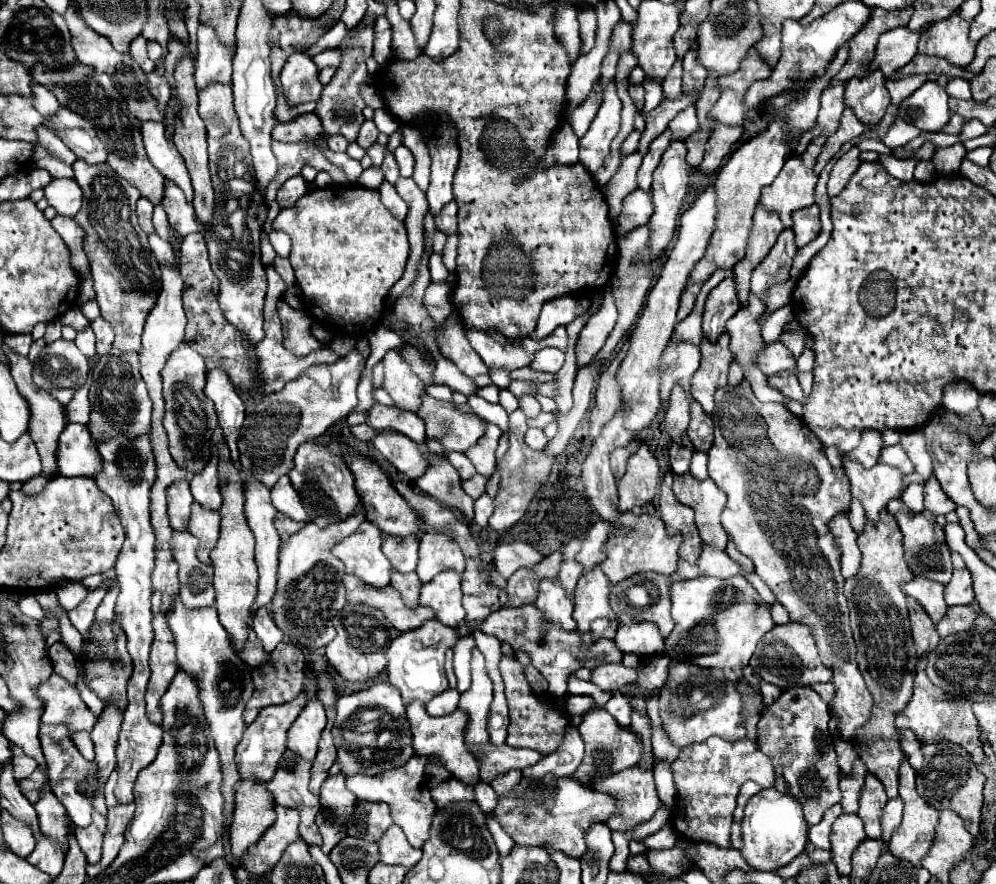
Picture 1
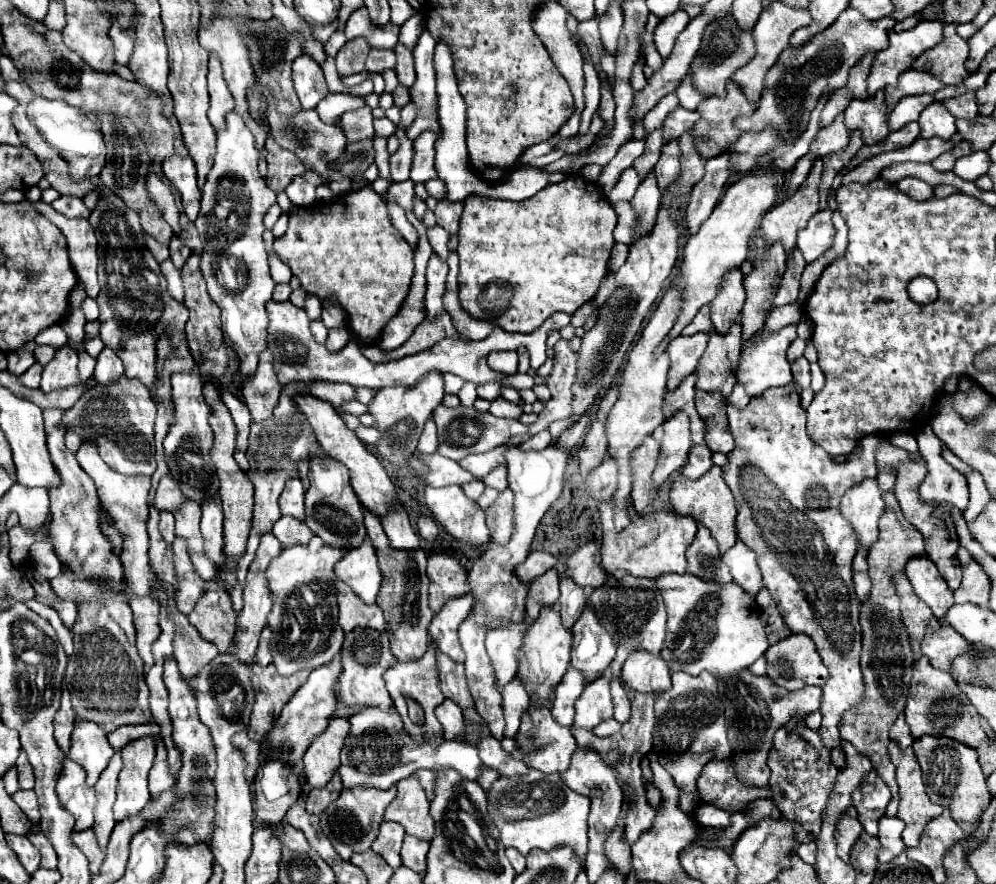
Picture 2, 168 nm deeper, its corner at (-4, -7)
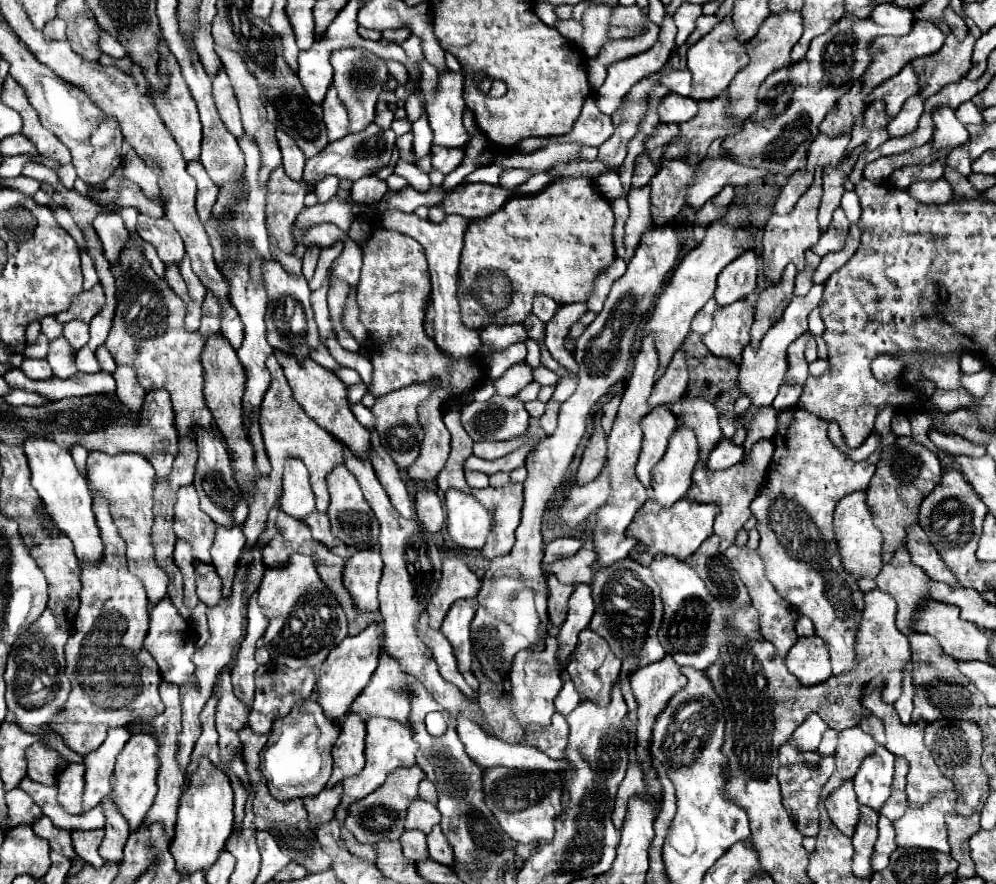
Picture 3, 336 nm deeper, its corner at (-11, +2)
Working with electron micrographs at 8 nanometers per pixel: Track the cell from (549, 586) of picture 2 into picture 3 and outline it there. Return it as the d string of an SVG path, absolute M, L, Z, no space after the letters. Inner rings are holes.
M548 577L548 619L552 627L560 627L566 619L566 601L572 595L574 585L564 585L556 577Z

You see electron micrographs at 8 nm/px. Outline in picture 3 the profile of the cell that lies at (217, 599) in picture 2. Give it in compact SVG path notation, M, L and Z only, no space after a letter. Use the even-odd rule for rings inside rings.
M198 563L196 565L198 571L198 579L196 579L196 593L200 597L200 601L208 607L214 607L220 603L222 599L222 581L216 573L216 569L212 565L204 565Z

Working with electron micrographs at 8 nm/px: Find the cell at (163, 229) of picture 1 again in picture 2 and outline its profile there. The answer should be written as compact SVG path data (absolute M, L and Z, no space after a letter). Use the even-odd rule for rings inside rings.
M173 238L171 240L171 244L169 244L169 250L171 250L171 260L175 262L175 266L177 268L183 268L183 264L187 262L187 258L189 258L189 248L183 244L183 240L181 238Z

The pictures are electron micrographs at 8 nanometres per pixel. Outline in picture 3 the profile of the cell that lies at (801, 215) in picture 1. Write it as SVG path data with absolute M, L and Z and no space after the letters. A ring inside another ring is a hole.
M838 207L834 211L834 217L832 217L832 223L826 231L820 233L820 239L818 243L812 247L812 251L816 255L826 255L830 251L838 251L844 247L844 241L846 241L846 235L848 235L848 227L850 227L850 221L846 219L844 211Z

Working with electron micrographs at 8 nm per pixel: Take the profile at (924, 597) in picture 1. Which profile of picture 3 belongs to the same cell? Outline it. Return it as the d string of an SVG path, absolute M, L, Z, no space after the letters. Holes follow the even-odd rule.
M912 525L908 529L908 543L906 543L906 547L908 547L910 555L912 555L912 563L922 567L924 573L928 573L928 577L932 581L940 581L940 583L946 583L946 585L952 585L952 587L958 585L956 577L944 565L942 557L936 553L936 549L928 541L928 535L922 531L920 525Z

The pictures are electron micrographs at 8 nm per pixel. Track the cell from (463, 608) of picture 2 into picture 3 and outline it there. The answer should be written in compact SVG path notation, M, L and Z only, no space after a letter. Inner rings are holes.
M456 601L452 609L446 613L440 631L446 635L450 645L454 647L454 655L458 659L458 669L468 681L468 685L476 691L478 681L472 675L472 645L470 645L470 623L474 619L476 601Z

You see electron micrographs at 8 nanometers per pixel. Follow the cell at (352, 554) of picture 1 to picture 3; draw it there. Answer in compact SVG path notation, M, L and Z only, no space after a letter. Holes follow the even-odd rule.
M360 549L344 565L344 587L350 591L360 611L378 609L378 581L382 559L378 549Z

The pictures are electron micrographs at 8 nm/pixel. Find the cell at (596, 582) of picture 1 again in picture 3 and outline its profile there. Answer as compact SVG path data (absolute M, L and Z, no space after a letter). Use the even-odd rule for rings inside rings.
M586 627L580 637L578 637L578 645L566 665L566 671L570 673L578 693L586 699L592 699L600 705L606 705L610 701L610 687L614 685L614 681L618 679L620 675L620 659L610 651L608 643L598 635L598 633L592 633L590 627Z

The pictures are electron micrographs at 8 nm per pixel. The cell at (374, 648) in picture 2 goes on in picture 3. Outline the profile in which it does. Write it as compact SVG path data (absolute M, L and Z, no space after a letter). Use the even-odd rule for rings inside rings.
M386 649L380 651L378 669L374 671L370 683L366 689L354 699L350 711L358 713L364 721L370 717L388 717L396 721L404 721L404 725L410 725L410 703L406 697L404 687L408 685L410 677L400 669L398 661L388 657ZM392 687L400 687L400 691L394 691Z

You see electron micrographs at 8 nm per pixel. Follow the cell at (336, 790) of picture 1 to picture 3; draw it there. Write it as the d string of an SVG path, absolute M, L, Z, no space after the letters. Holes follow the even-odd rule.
M402 767L388 775L384 785L380 785L374 793L368 797L354 801L348 807L348 817L344 819L344 827L356 837L360 843L380 843L380 841L392 841L398 839L404 831L404 819L406 809L410 801L418 795L418 783L424 779L424 771L420 767Z

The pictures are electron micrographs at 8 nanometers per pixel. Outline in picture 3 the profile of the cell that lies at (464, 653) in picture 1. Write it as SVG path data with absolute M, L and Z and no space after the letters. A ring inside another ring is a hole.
M554 713L552 723L548 727L530 729L524 735L524 743L540 749L552 759L564 759L564 747L568 745L568 721L564 715Z

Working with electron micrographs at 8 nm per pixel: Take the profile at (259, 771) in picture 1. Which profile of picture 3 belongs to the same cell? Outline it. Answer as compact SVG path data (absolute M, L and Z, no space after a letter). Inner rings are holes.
M368 625L362 633L354 637L346 637L332 649L332 653L326 657L326 661L320 667L320 675L316 681L316 701L322 705L326 717L340 719L350 709L350 703L358 697L360 689L364 689L372 677L372 673L378 667L378 655L380 655L380 637L378 625Z

